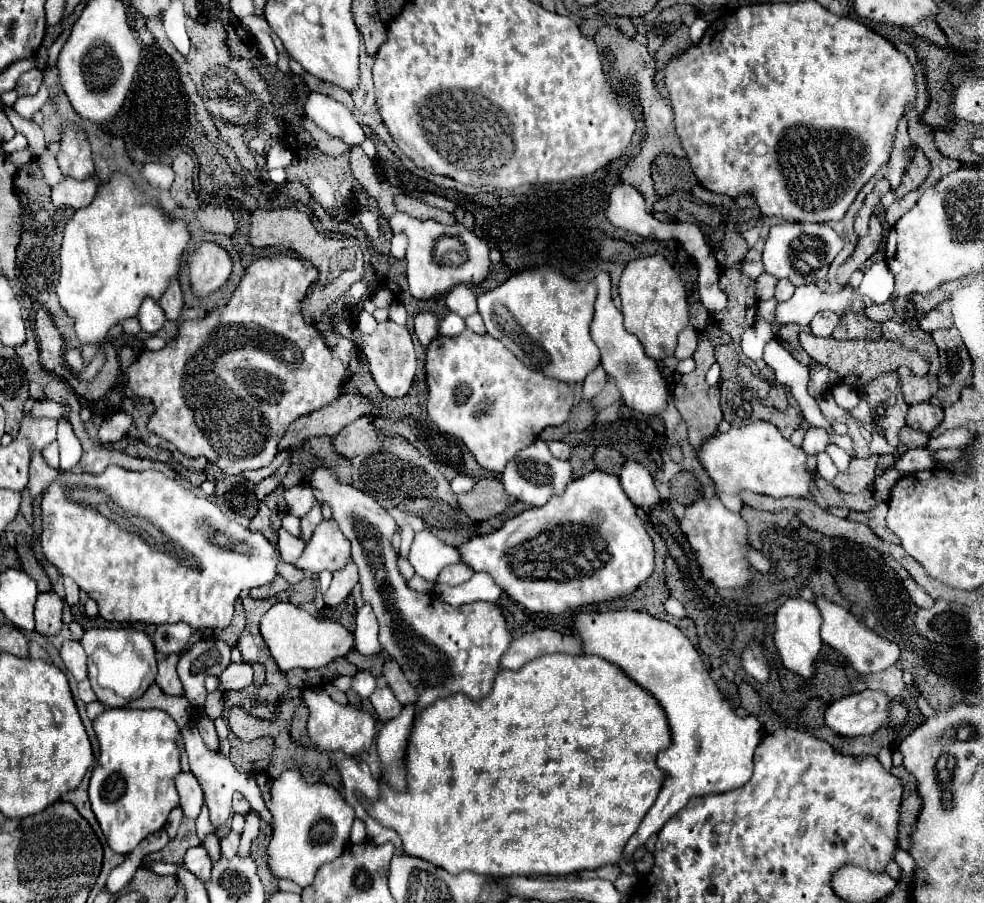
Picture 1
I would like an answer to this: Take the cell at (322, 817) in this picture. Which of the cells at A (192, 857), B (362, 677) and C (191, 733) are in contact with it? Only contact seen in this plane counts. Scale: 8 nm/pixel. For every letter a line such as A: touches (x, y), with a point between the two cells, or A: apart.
A: apart
B: apart
C: touches (264, 801)

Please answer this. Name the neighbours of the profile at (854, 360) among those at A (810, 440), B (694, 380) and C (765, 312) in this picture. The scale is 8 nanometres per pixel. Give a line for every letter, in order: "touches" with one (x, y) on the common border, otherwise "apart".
A: apart
B: apart
C: apart

